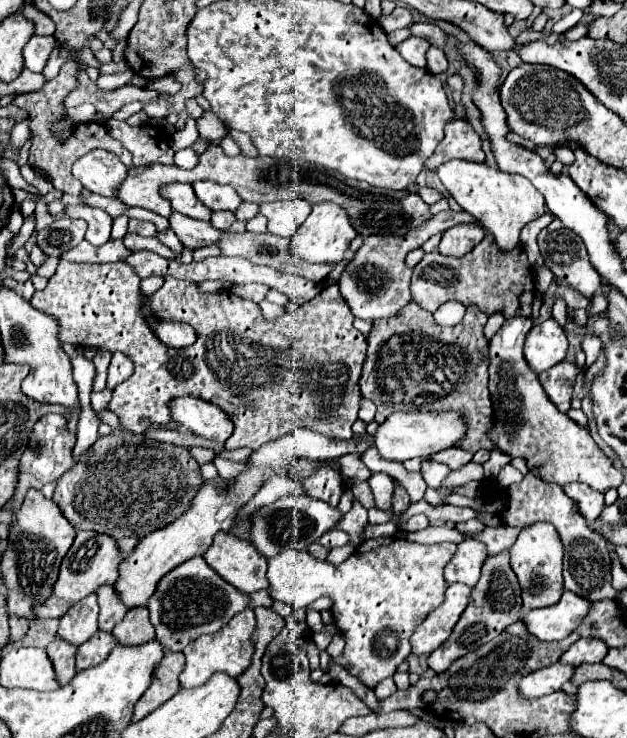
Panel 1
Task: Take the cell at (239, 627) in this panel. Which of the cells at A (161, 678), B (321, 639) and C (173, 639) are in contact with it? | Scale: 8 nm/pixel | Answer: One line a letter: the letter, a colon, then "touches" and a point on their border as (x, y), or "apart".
A: touches (182, 669)
B: apart
C: touches (216, 631)

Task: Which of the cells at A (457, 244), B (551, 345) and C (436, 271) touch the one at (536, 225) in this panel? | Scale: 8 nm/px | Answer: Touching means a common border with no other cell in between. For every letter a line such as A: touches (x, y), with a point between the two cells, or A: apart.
A: apart
B: apart
C: touches (529, 262)

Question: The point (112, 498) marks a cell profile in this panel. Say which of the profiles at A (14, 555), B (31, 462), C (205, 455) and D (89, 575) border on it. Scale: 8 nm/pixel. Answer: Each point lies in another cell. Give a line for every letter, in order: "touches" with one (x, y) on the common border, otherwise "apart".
A: touches (63, 514)
B: touches (74, 465)
C: touches (193, 457)
D: touches (98, 532)

